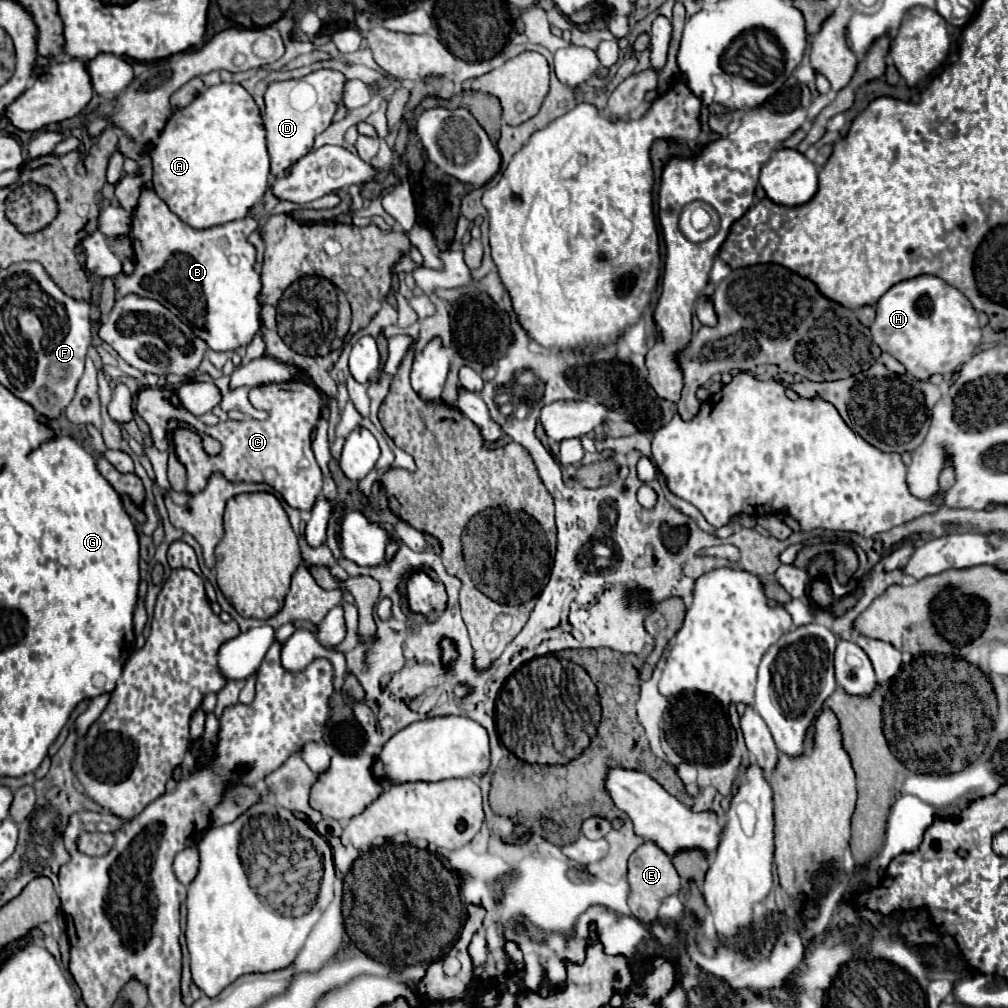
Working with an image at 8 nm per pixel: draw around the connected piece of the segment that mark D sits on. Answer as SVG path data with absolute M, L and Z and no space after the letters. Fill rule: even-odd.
M319 69L303 79L279 81L269 85L265 93L265 129L267 129L267 149L271 157L271 175L279 177L287 173L303 155L313 149L315 135L323 133L331 123L337 107L343 101L345 75L331 69Z

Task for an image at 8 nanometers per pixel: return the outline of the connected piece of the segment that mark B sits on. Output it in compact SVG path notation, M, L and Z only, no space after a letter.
M153 189L141 193L139 205L133 211L133 273L125 279L125 273L115 275L115 289L119 295L135 293L139 297L155 299L175 313L183 323L187 323L213 351L235 351L247 345L255 333L259 333L259 289L261 281L255 271L255 247L247 241L249 233L257 229L253 217L229 221L209 229L191 229L175 213L169 211L165 201L161 201Z

